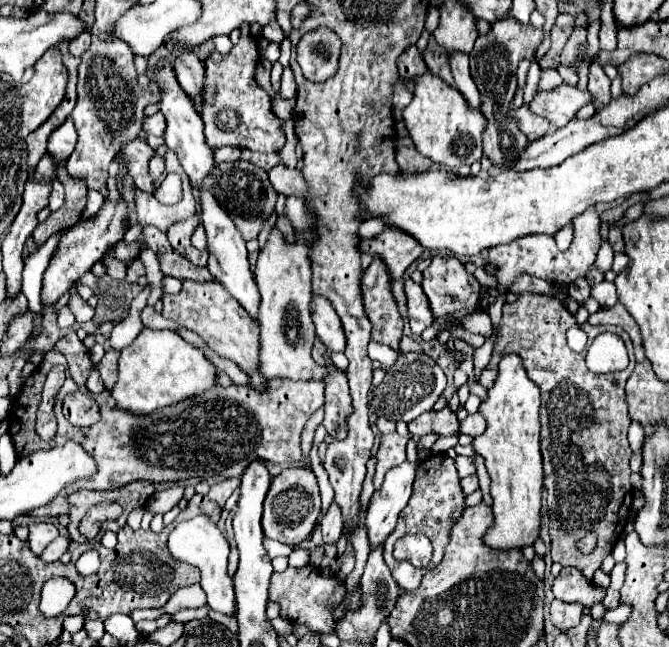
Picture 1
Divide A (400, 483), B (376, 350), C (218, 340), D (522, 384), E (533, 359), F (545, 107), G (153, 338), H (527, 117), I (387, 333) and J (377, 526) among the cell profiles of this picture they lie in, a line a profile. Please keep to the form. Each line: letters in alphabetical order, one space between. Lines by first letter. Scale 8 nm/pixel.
A J
B
C
D
E
F
G
H
I

